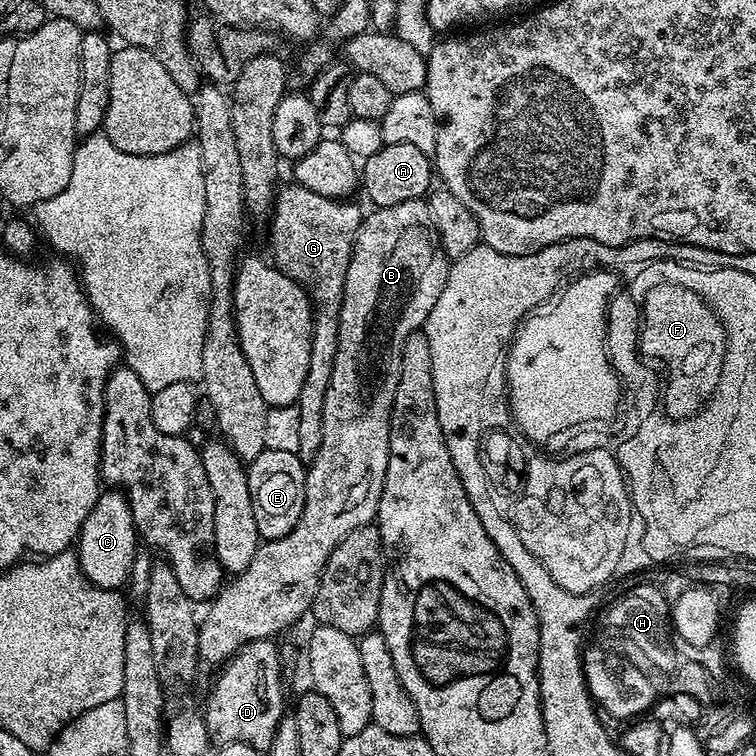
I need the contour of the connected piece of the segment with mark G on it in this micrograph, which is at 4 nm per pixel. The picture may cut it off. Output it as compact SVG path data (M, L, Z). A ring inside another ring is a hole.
M289 182L285 188L281 187L276 193L274 207L270 213L270 221L272 220L272 256L277 268L284 272L296 284L301 284L304 291L307 292L309 300L312 301L312 342L310 348L310 366L306 366L306 378L302 378L302 390L298 394L295 406L299 413L299 447L296 455L300 457L305 466L311 464L312 459L316 457L318 446L322 446L322 406L326 406L326 390L330 390L330 376L334 374L334 358L338 354L338 330L340 329L340 315L342 314L342 302L344 301L344 283L346 282L346 270L350 266L350 258L354 250L354 242L356 235L360 229L360 221L362 219L362 211L356 204L351 204L351 199L345 198L342 200L331 200L322 194L314 194L314 190L306 190L302 185L295 182Z

